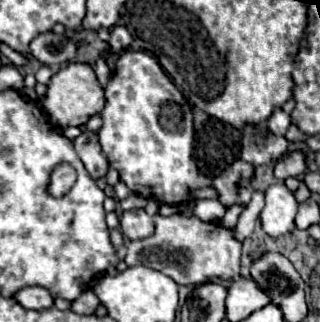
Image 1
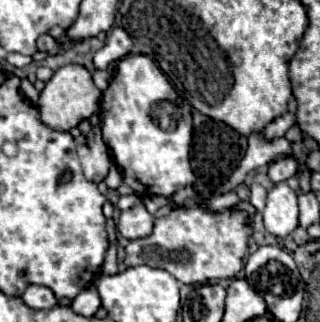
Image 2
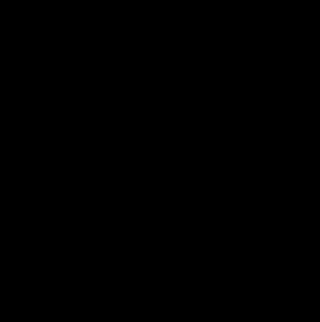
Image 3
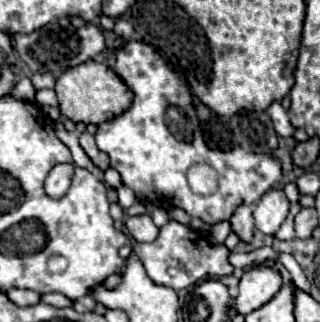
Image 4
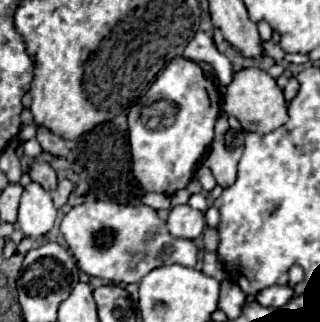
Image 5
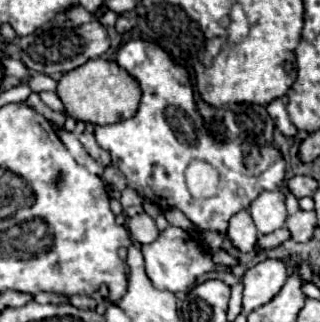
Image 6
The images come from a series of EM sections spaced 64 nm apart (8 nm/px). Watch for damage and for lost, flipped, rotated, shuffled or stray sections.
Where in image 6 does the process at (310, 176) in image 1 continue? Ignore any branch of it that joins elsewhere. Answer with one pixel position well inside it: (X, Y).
(302, 187)

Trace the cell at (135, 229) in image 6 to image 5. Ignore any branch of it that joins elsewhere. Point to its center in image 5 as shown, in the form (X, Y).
(186, 223)

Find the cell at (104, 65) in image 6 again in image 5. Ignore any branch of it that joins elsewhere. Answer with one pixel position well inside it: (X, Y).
(251, 96)

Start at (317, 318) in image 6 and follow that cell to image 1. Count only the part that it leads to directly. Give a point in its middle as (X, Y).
(272, 272)

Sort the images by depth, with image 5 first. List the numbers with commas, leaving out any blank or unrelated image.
5, 2, 1, 4, 6

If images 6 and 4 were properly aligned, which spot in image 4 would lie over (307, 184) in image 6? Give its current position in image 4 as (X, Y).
(307, 184)

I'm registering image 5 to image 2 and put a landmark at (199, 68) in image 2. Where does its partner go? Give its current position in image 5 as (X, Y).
(120, 68)

